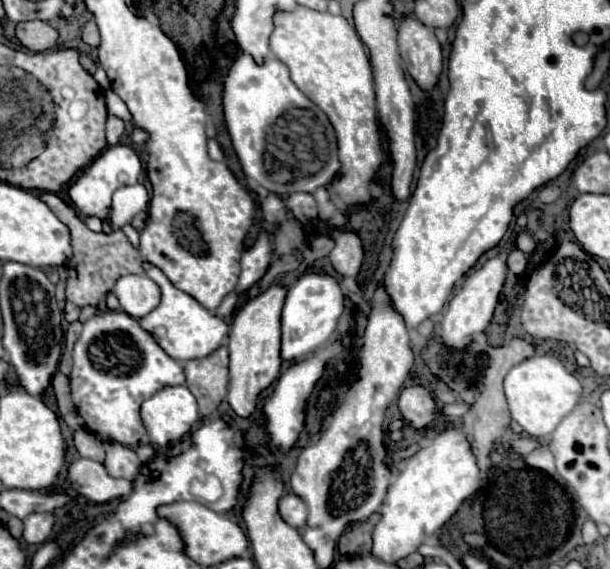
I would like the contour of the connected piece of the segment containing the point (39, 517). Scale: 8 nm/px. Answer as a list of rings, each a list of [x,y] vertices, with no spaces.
[[[32,513],[24,519],[24,541],[28,545],[42,545],[52,531],[54,515],[52,513]]]

